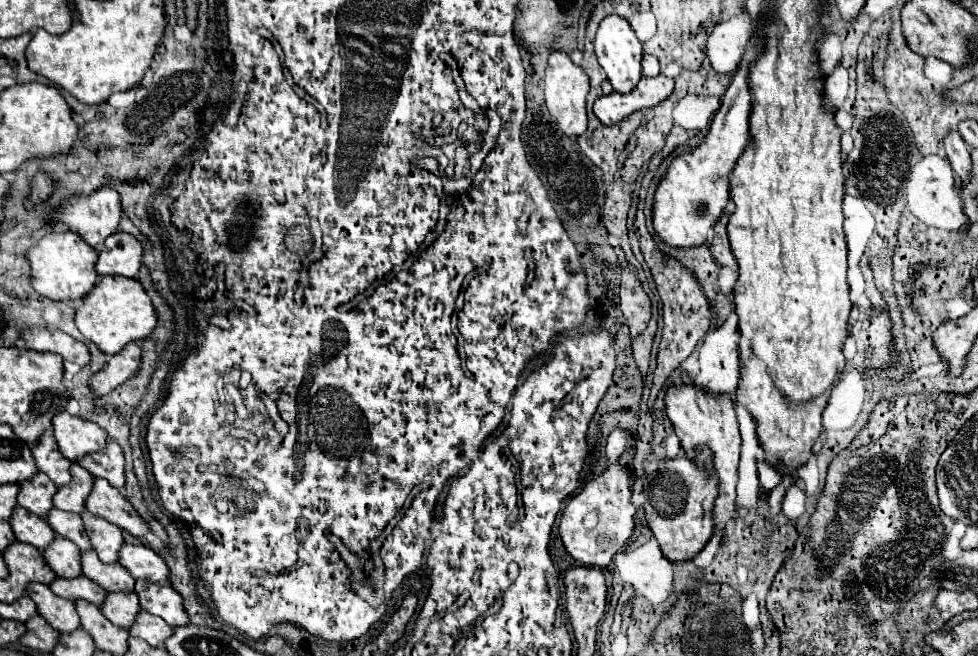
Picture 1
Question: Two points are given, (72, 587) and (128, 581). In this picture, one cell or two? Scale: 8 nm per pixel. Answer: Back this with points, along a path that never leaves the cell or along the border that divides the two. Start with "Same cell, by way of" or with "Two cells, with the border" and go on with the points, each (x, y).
Two cells, with the border (82, 575), (93, 580), (98, 586), (106, 590), (107, 593)

